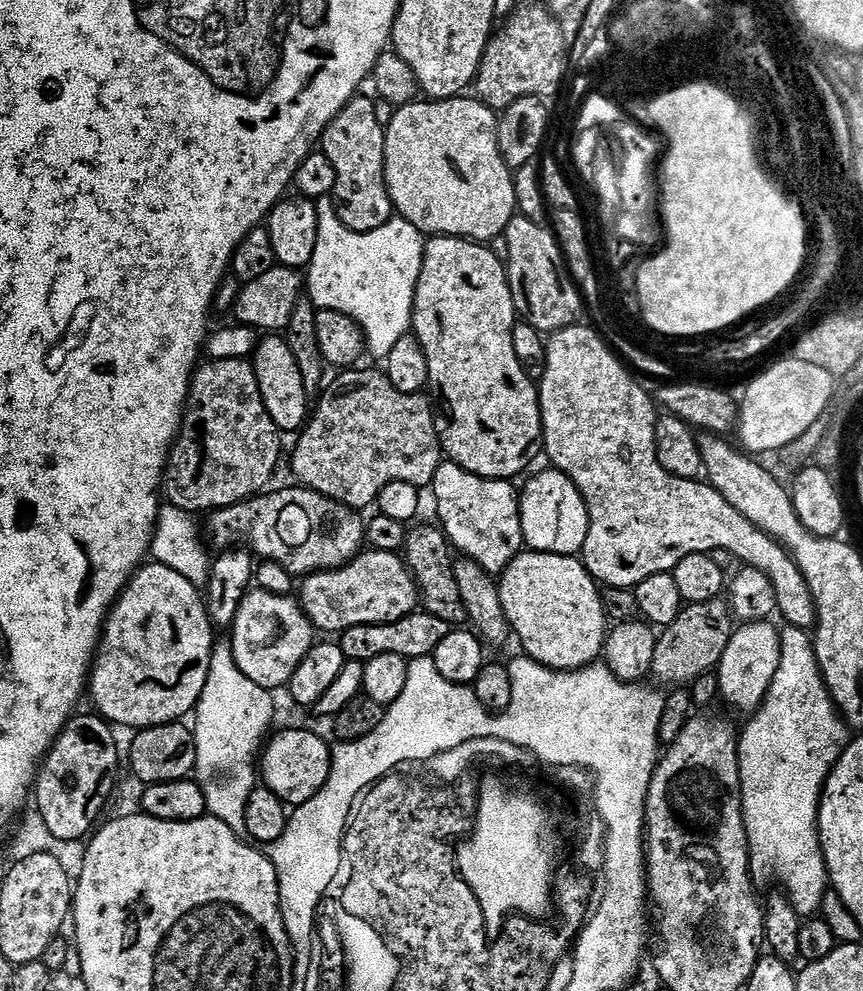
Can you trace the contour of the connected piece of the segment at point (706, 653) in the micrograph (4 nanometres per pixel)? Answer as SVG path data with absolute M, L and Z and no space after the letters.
M719 599L709 604L688 604L681 607L678 618L659 633L651 675L668 686L688 686L691 680L704 676L720 663L734 631L734 617Z

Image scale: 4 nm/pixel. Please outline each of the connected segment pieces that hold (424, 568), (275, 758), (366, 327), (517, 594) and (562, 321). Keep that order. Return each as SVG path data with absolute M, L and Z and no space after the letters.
M428 524L414 529L413 532L411 529L404 538L402 559L416 582L423 611L442 618L450 626L463 625L468 615L464 609L462 594L458 590L458 578L454 578L452 569L454 552L443 531L439 527L431 528Z
M292 728L289 732L278 732L267 741L262 752L263 783L279 800L283 800L285 805L305 804L307 800L314 798L314 794L318 794L318 790L322 790L330 774L332 754L329 745L324 745L322 737L315 736L312 732L303 732L300 728Z
M321 198L315 201L318 218L318 234L314 254L306 269L306 288L308 296L317 305L317 309L326 312L341 312L360 325L366 341L367 355L386 358L402 337L409 335L412 327L412 307L416 305L416 283L420 280L420 271L424 265L426 247L425 233L420 231L403 216L393 215L378 230L355 232L345 226L338 218L333 201Z
M524 550L503 569L498 583L508 627L524 639L531 659L548 668L573 670L593 663L603 653L606 605L583 559Z
M517 214L504 228L502 240L503 243L508 243L508 256L506 255L508 282L513 286L524 284L518 288L518 300L523 307L524 304L528 307L529 322L538 331L544 332L543 334L551 334L559 328L568 328L571 324L577 323L581 319L580 311L586 307L586 301L580 295L575 283L569 282L562 271L564 255L551 227L547 223L539 224L528 216Z

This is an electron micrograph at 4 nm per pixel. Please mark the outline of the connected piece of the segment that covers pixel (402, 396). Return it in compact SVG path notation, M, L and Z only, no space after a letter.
M356 370L341 371L344 373L325 390L320 405L317 408L315 405L310 419L303 425L298 436L300 441L292 452L292 472L303 487L321 492L353 510L361 510L367 504L375 505L380 491L388 484L410 482L417 486L431 485L442 456L434 447L432 412L423 395L398 391L383 371L352 371Z

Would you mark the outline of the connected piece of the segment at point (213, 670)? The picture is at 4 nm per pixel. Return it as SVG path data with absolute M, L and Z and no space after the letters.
M213 651L206 686L194 709L196 724L191 725L196 743L194 776L203 787L207 815L226 822L226 826L241 838L248 836L246 802L258 784L258 772L252 769L252 759L255 756L257 759L266 737L273 731L276 704L272 696L269 689L250 682L250 678L238 670L232 651Z

